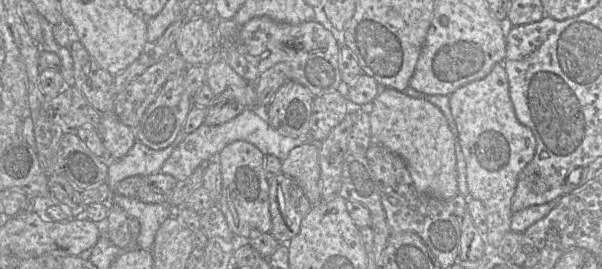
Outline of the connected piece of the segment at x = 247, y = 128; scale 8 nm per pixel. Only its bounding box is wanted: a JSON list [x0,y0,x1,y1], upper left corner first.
[159,108,312,180]

